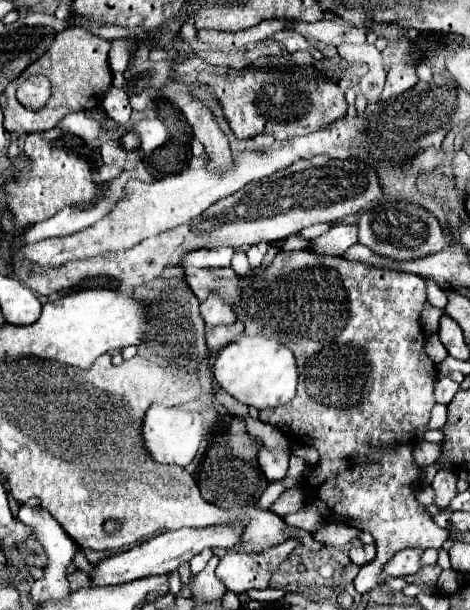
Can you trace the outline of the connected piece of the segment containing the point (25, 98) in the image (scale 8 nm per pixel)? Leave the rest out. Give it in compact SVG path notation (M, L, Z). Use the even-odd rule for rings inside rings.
M31 76L17 88L17 98L23 104L43 106L51 94L51 84L43 76Z

